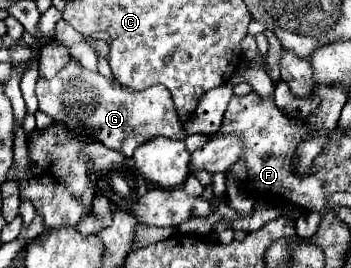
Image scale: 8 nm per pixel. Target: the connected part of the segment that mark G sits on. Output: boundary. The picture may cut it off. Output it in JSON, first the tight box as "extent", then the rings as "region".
{"extent":[35,58,185,158],"region":[[[71,58],[69,64],[53,78],[39,78],[35,94],[39,100],[39,110],[51,116],[53,122],[65,124],[65,128],[73,132],[81,132],[81,128],[85,128],[89,136],[111,150],[119,150],[127,158],[133,156],[135,148],[157,136],[185,140],[183,124],[165,86],[151,86],[141,92],[131,90],[111,78],[83,68],[75,58]]]}

